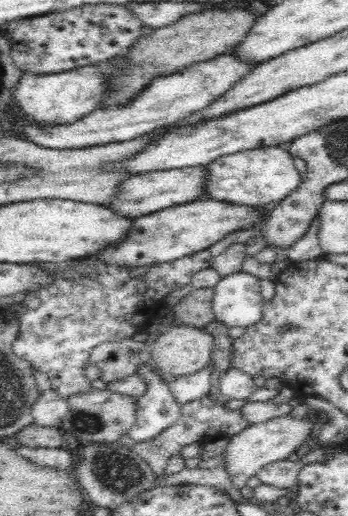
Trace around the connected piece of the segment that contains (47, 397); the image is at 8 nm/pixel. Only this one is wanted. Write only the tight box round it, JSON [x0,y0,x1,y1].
[32,388,68,427]

